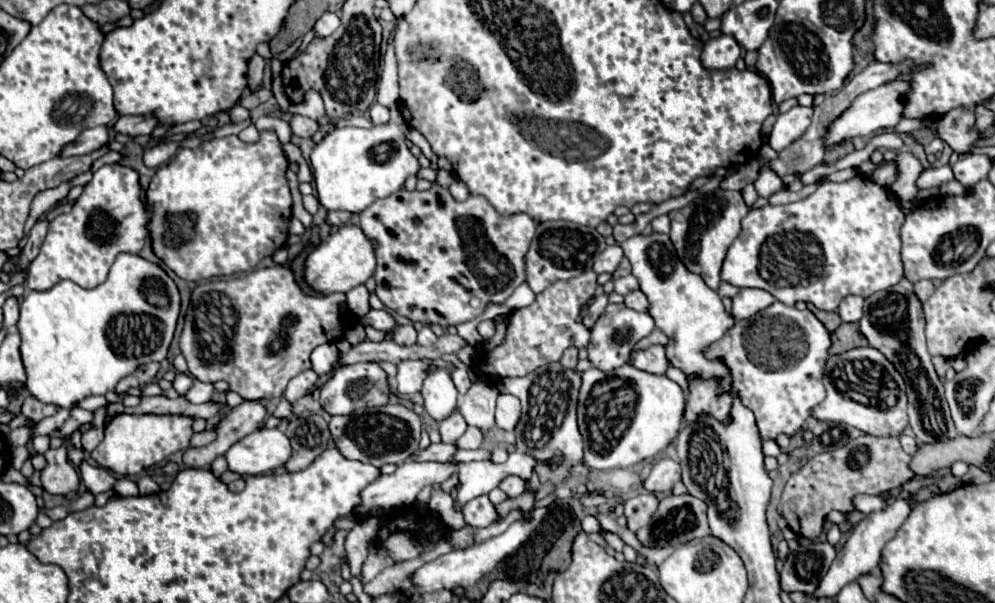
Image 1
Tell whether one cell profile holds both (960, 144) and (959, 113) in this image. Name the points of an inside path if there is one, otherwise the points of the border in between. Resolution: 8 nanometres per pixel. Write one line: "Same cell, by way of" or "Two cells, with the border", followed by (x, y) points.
Same cell, by way of (961, 129)

